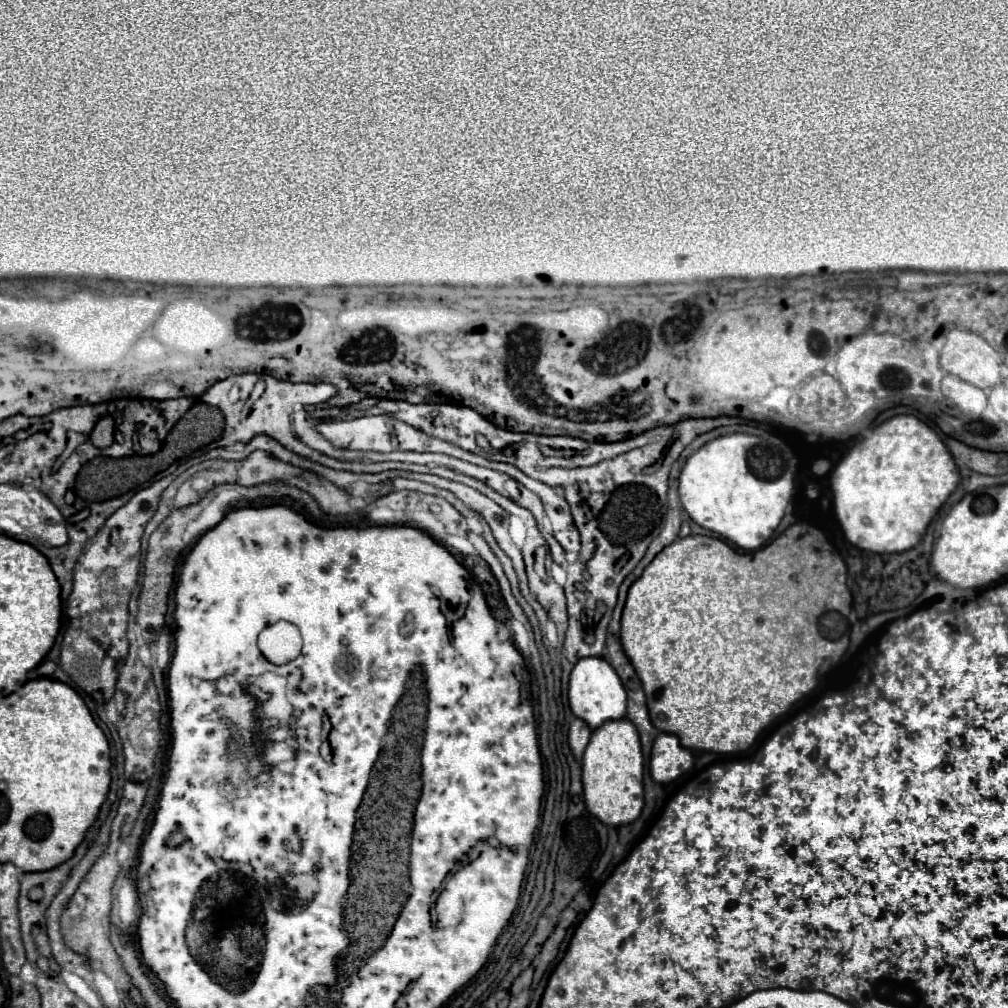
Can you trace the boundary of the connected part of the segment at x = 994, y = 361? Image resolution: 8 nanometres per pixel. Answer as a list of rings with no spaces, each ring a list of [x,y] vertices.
[[[954,328],[948,332],[946,336],[946,344],[940,352],[940,366],[944,368],[944,372],[958,376],[960,380],[974,384],[978,388],[992,388],[1002,380],[1002,358],[1000,354],[978,334],[970,332],[970,330],[960,330]]]

